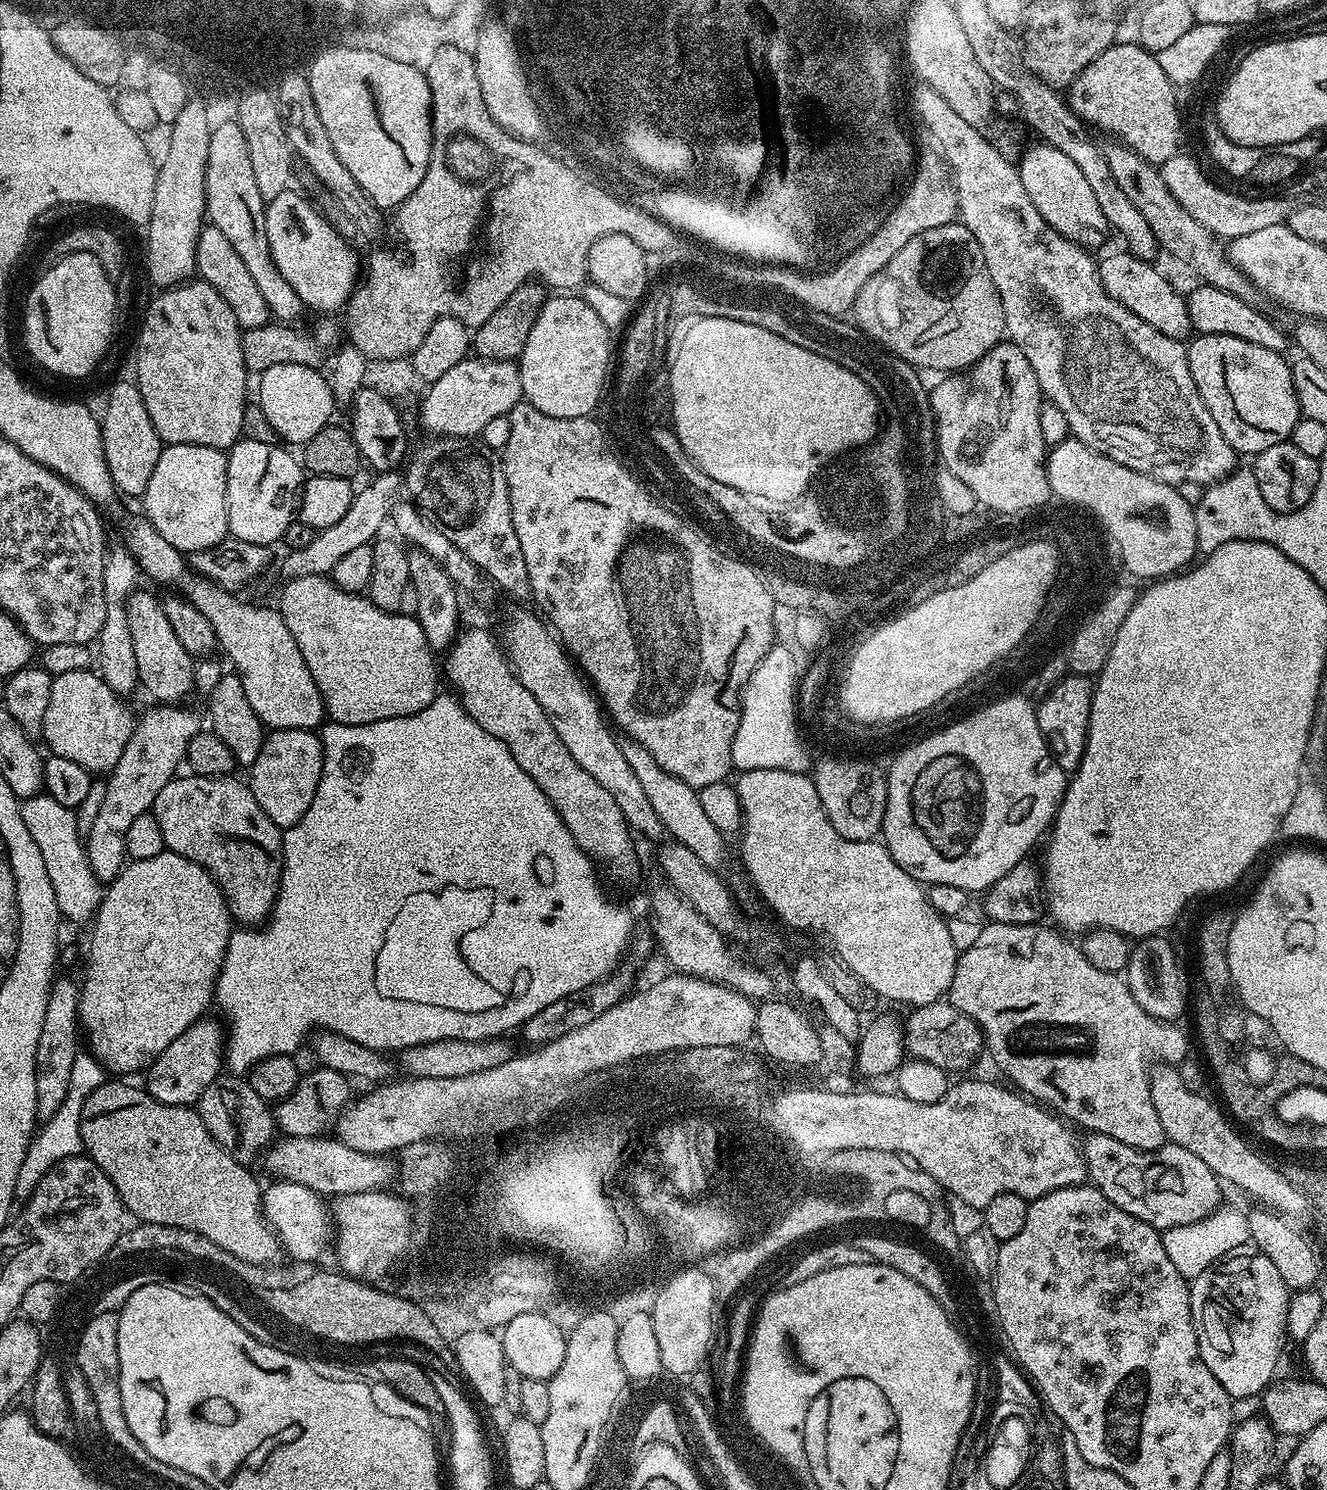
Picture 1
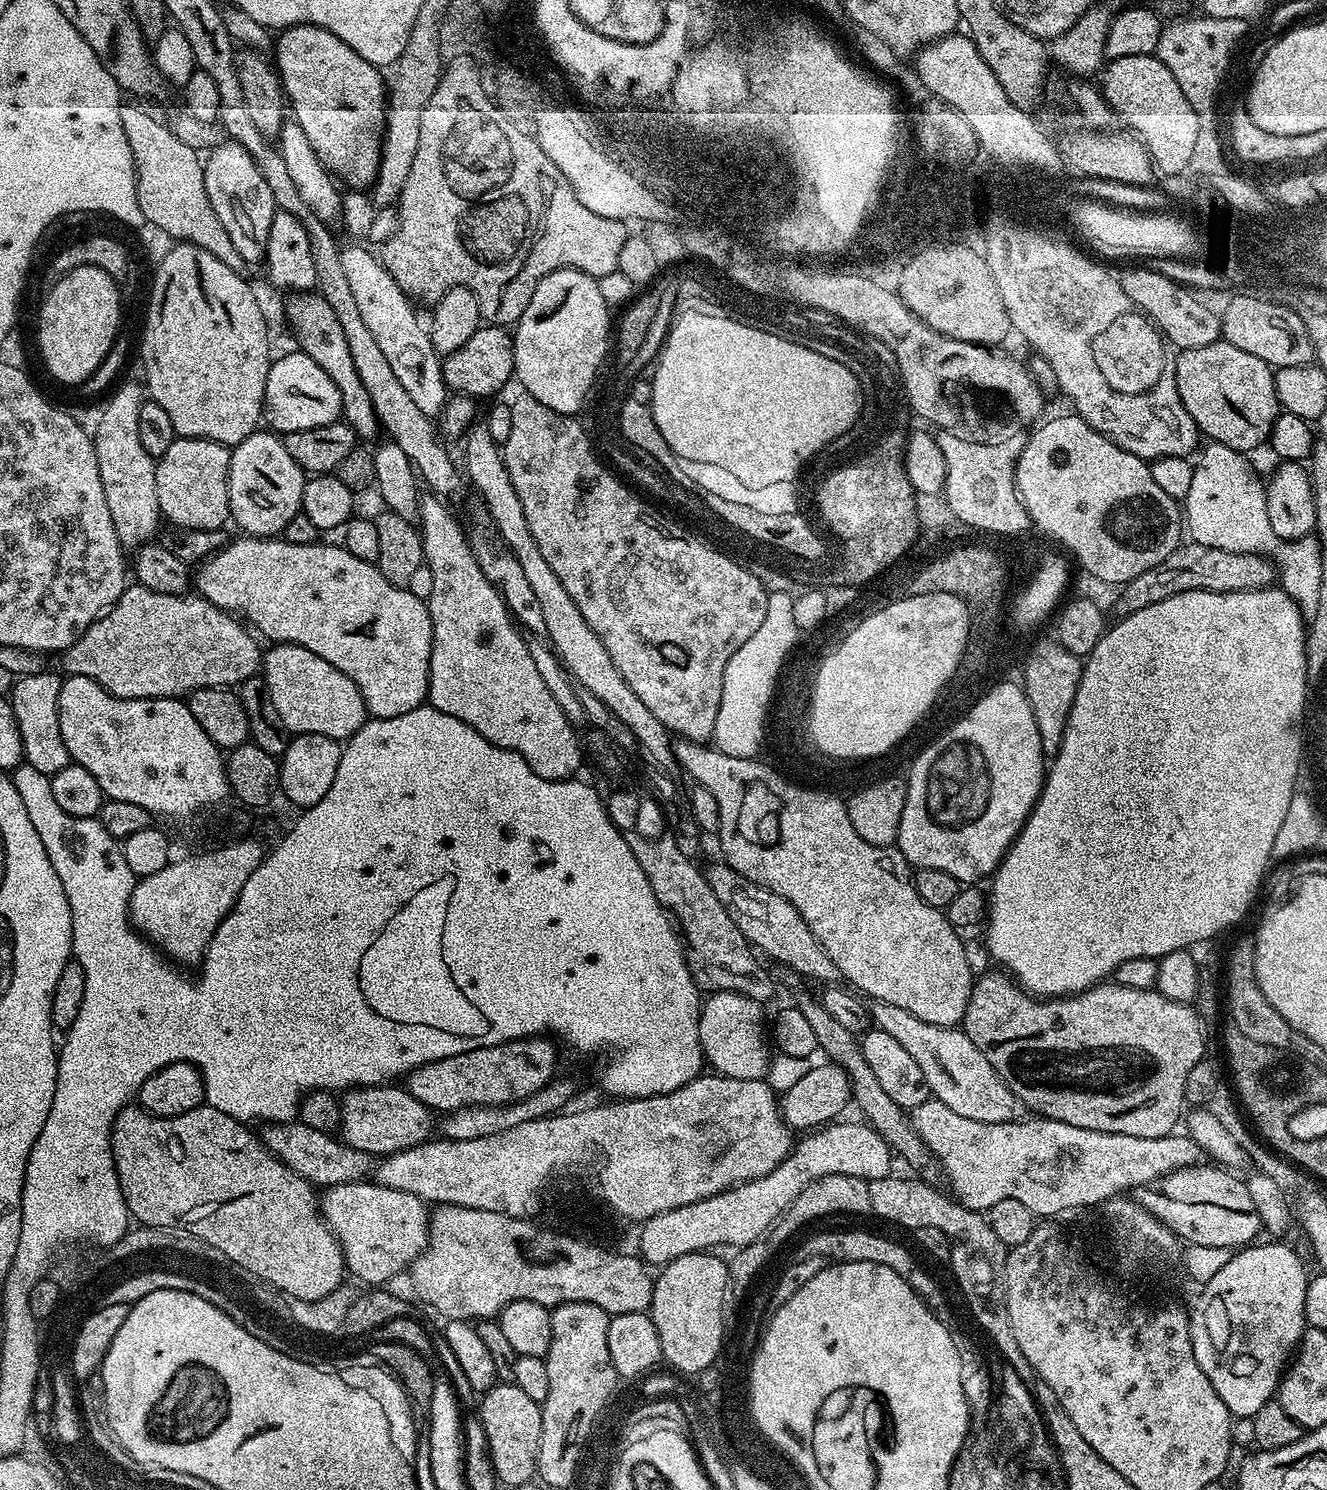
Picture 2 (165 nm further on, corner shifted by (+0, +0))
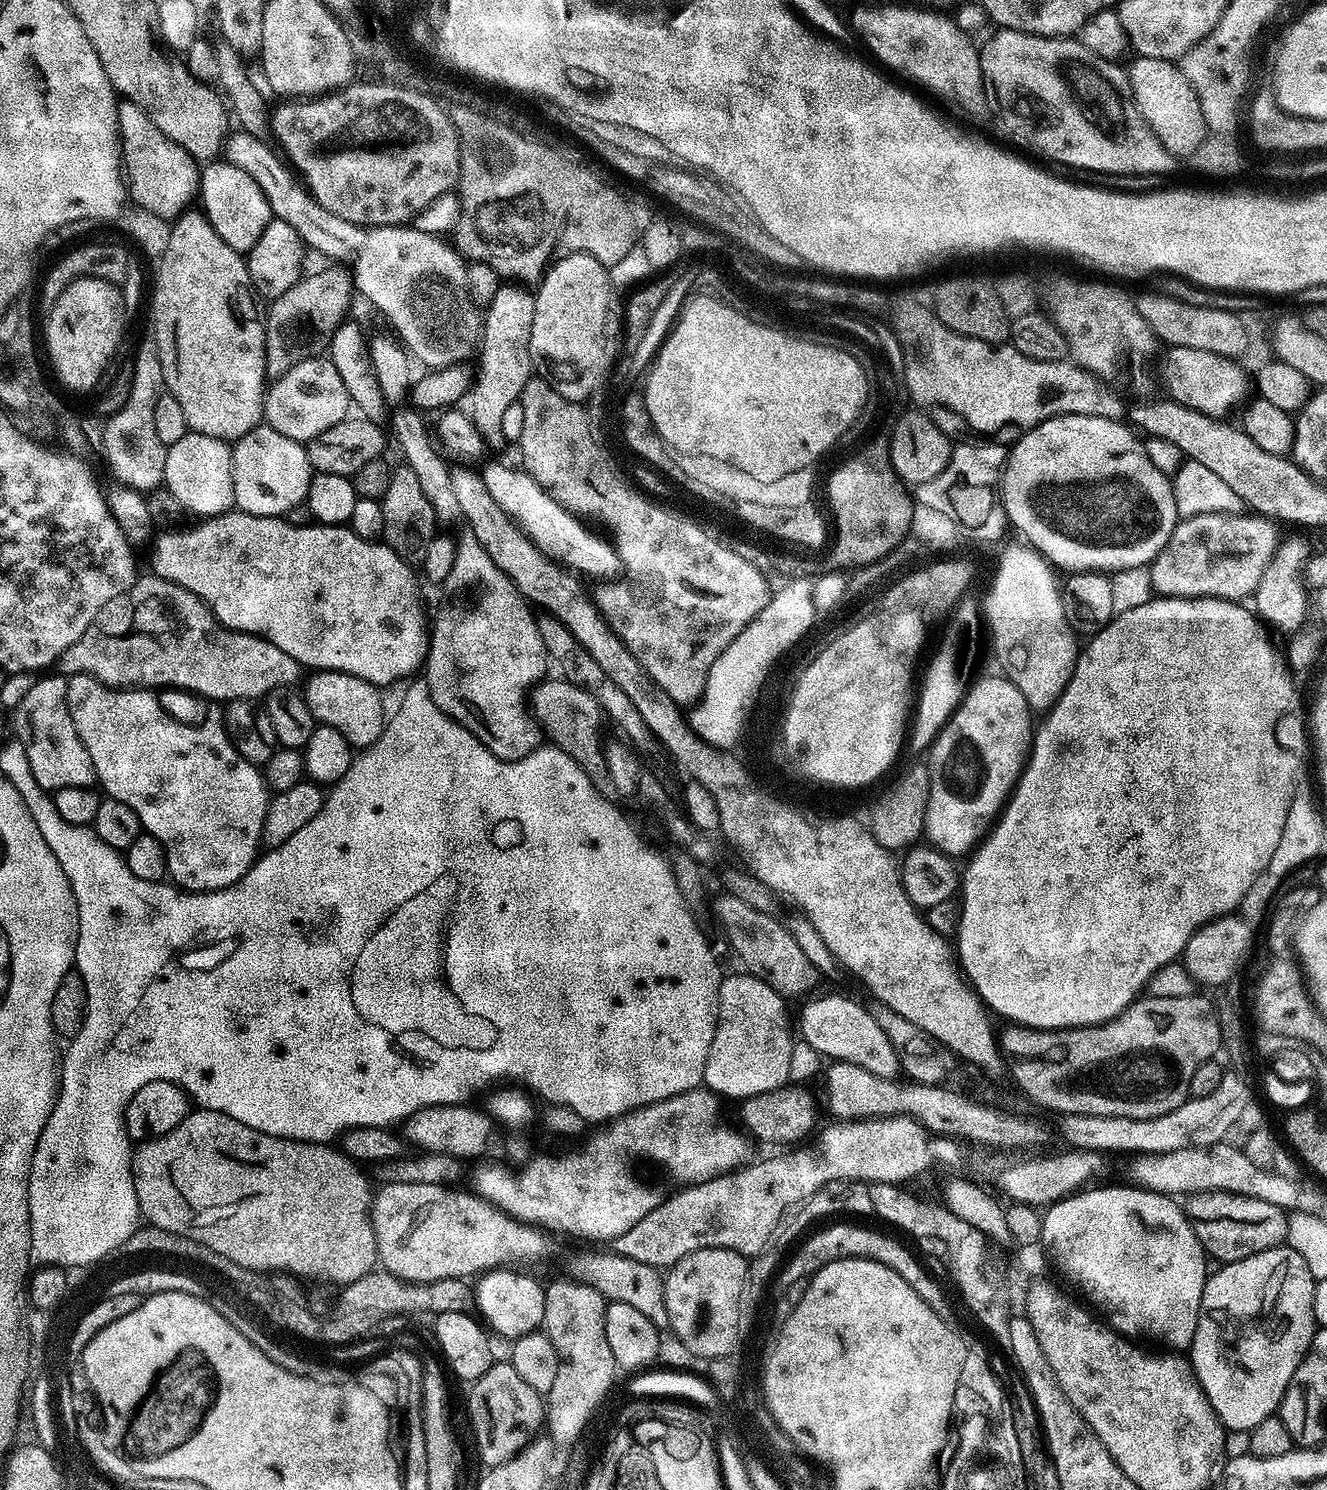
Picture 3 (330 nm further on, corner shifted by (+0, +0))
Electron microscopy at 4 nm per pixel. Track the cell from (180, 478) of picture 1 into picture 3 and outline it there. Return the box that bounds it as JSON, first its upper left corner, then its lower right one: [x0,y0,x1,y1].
[163,431,234,518]

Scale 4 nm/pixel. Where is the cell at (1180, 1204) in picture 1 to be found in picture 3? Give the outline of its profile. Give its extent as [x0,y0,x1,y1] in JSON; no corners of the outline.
[1182,1192,1289,1264]

